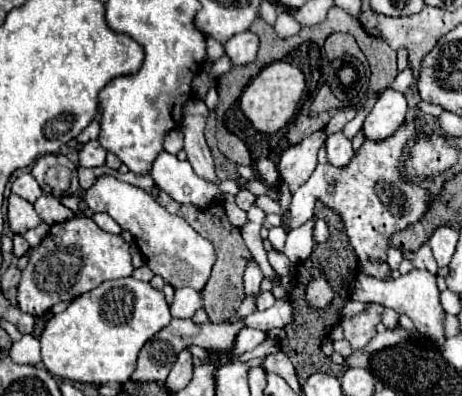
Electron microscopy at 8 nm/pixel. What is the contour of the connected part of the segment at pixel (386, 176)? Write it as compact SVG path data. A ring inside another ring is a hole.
M412 120L410 124L404 124L394 138L388 138L386 142L364 142L360 152L352 158L350 166L334 168L330 172L316 166L312 176L296 192L318 192L322 190L322 202L328 204L332 210L336 210L346 226L346 234L350 238L350 244L356 250L358 262L362 266L362 272L368 276L386 280L388 266L384 262L378 262L386 256L388 238L396 230L404 230L406 226L418 222L422 214L426 212L428 192L422 190L414 182L406 182L400 176L400 156L404 146L408 144L408 138L414 130L418 130L420 124ZM334 183L334 192L329 194L329 184Z

